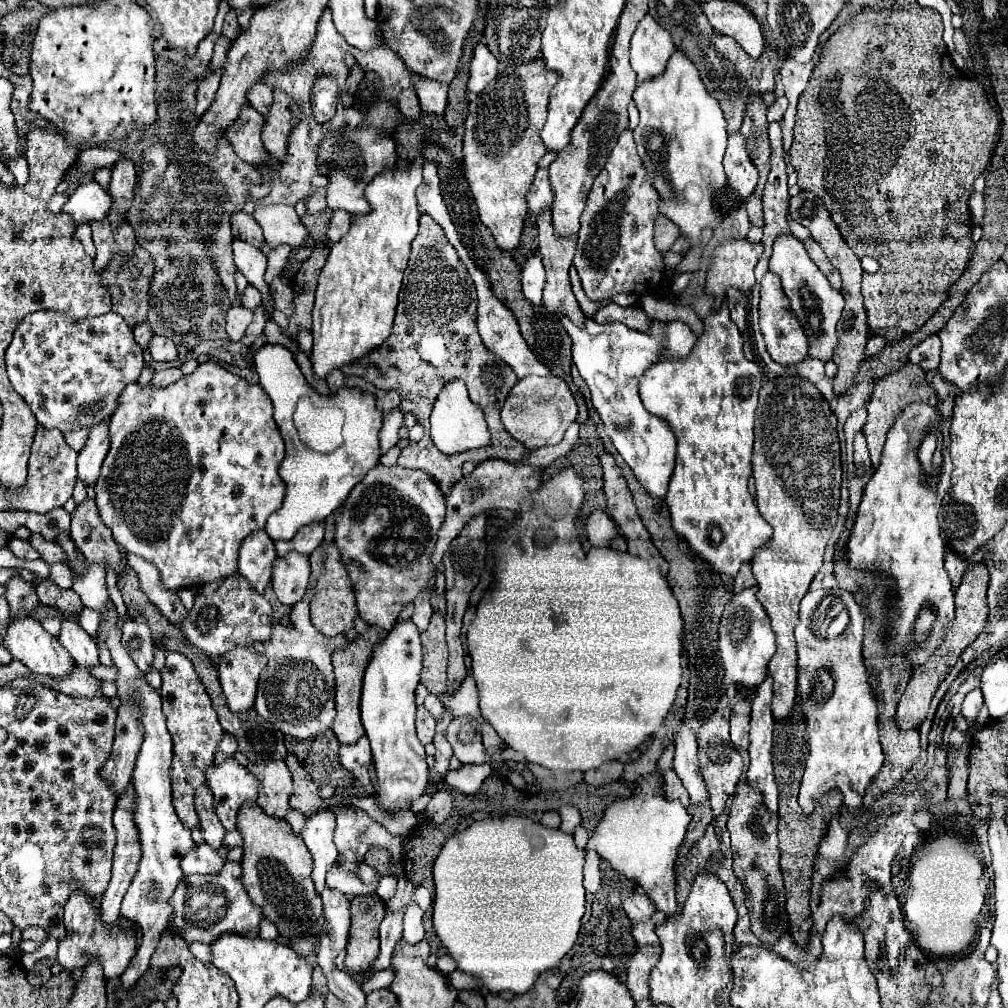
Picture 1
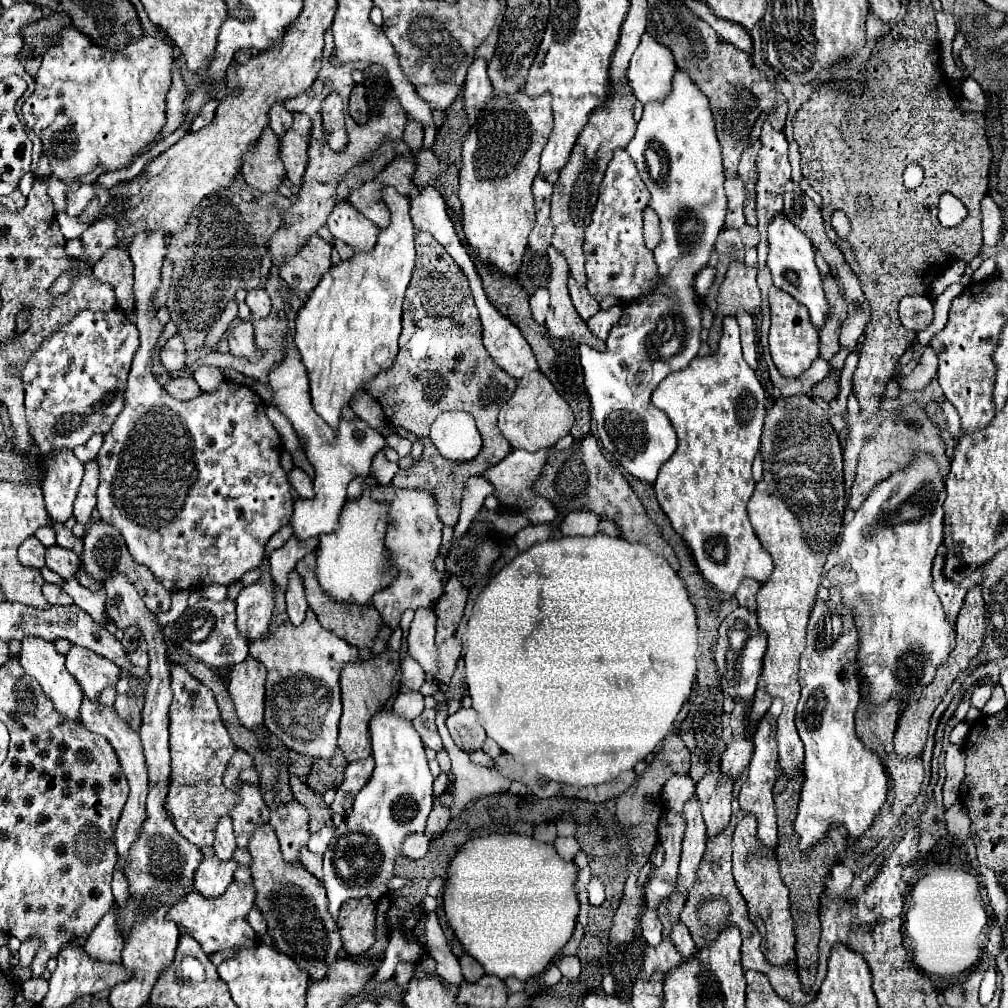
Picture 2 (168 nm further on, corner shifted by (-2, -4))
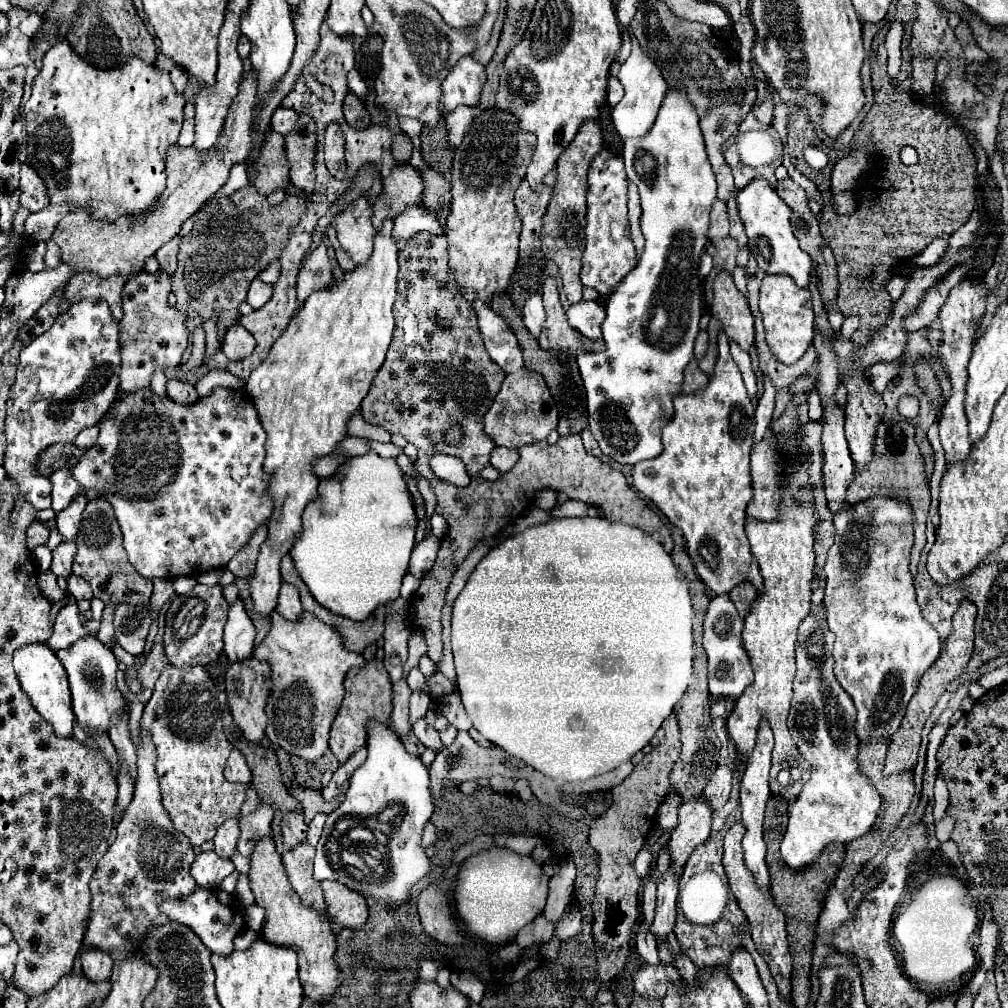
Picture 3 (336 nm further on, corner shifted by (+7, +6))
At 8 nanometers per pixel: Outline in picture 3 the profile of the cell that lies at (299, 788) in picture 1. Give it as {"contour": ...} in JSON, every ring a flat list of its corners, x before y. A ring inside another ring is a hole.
{"contour":[[290,786,288,792,302,804,306,822,312,822,312,818,314,818,318,812,330,814,330,812,336,808,336,802,326,802,318,790,308,790,308,788]]}

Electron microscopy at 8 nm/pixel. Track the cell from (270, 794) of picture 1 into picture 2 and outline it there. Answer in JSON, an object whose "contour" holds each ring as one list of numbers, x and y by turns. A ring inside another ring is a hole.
{"contour":[[297,800,277,806,271,810,269,822,279,838,283,858,289,864,299,864,299,852,305,848,311,832,309,832,309,814]]}

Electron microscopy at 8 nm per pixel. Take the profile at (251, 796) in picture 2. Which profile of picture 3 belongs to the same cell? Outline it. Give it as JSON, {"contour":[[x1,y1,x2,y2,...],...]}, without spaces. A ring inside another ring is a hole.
{"contour":[[260,802,256,806,256,810,252,810,246,816,238,818,238,826,240,826,240,838,238,838,238,852,242,856,250,856,252,848,256,844,258,838,272,834,270,830,270,822,272,822,272,806,266,802]]}

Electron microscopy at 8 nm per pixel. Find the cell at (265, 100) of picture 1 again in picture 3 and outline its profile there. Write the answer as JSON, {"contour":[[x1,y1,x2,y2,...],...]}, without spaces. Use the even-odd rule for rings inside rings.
{"contour":[[278,106,272,114,272,130,276,130,278,134,284,136,292,130,292,126,296,124,296,118,298,118,298,112,284,108,284,106]]}

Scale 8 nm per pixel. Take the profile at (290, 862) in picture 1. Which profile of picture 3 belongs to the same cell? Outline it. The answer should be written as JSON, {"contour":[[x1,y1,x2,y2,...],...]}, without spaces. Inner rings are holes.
{"contour":[[262,836,254,852,250,856,250,888,254,892,256,904,266,910,266,922,262,928,262,938,276,946,288,946,294,948,300,956,300,982,304,988,304,996,308,996,314,1002,328,1002,332,994,336,992,340,980,338,980,338,968,334,964,334,952,336,952,336,936,332,932,332,926,324,912,314,910,302,902,302,898,296,894,292,884,288,882,288,874,284,874,280,854,276,852,272,836]]}

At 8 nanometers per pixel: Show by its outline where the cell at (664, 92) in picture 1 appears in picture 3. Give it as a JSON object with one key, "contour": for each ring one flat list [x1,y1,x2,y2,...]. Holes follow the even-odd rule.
{"contour":[[678,86,676,90,674,88,668,88,666,96,664,96,664,102,660,106,660,112,656,116,656,122,654,126,650,128,650,132,642,138,626,138,624,140,624,152,622,152,622,158,624,158,624,164,626,164,626,174,628,174,628,180,634,182,638,186,638,192,640,192,640,202,642,202,642,234,646,238,646,246,644,246,644,252,640,256,640,262,636,264,636,268,632,272,628,272,622,282,616,286,616,290,610,294,608,302,606,302,606,320,602,324,602,334,604,334,604,342,606,342,606,350,602,352,582,352,576,356,576,362,578,362,578,368,580,368,580,374,582,374,582,380,584,380,584,388,586,388,586,406,588,406,588,426,590,426,590,432,594,434,594,438,598,440,598,446,600,450,610,456,612,460,620,462,620,464,638,464,642,460,648,460,648,458,656,458,660,452,662,452,662,440,660,440,660,430,662,426,668,422,668,418,672,416,672,398,682,390,682,370,684,366,690,362,692,354,694,354,694,340,696,340,696,334,698,334,698,320,702,316,702,290,700,290,700,278,698,278,698,262,700,262,700,256,704,254,704,246,708,244,708,220,710,220,710,208,712,208,712,202,716,198,716,180,714,180,714,172,712,172,712,166,708,162,708,156,706,156,706,146,704,146,704,138,702,138,702,130,698,126,698,114,692,106,692,102,688,100,688,94,684,92,684,86],[636,160,642,160,644,162,644,174,640,176,634,168,634,162],[656,306,664,306,668,308,670,312,670,318,674,318,674,322,670,322,668,326,668,332,670,332,670,338,676,340,670,350,662,350,660,348,660,336,654,334,652,338,652,332,650,332,650,320,652,320,652,314,654,314,654,308]]}

